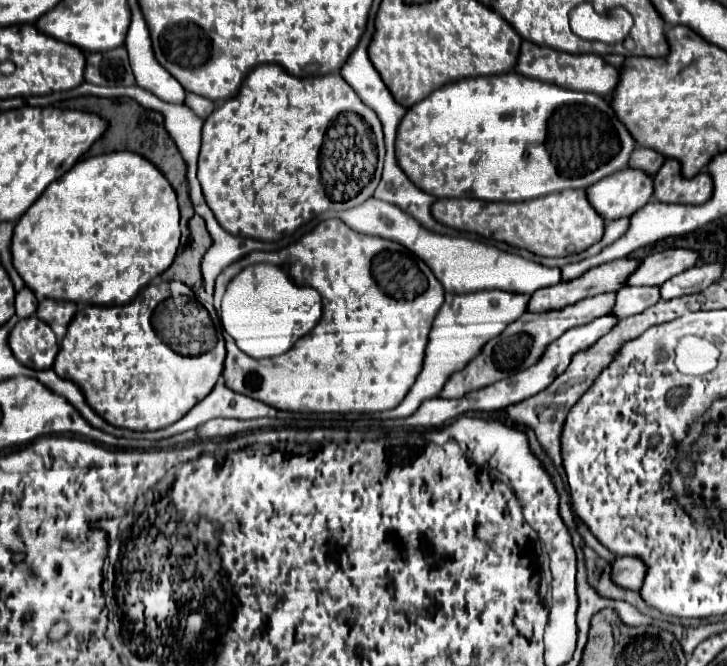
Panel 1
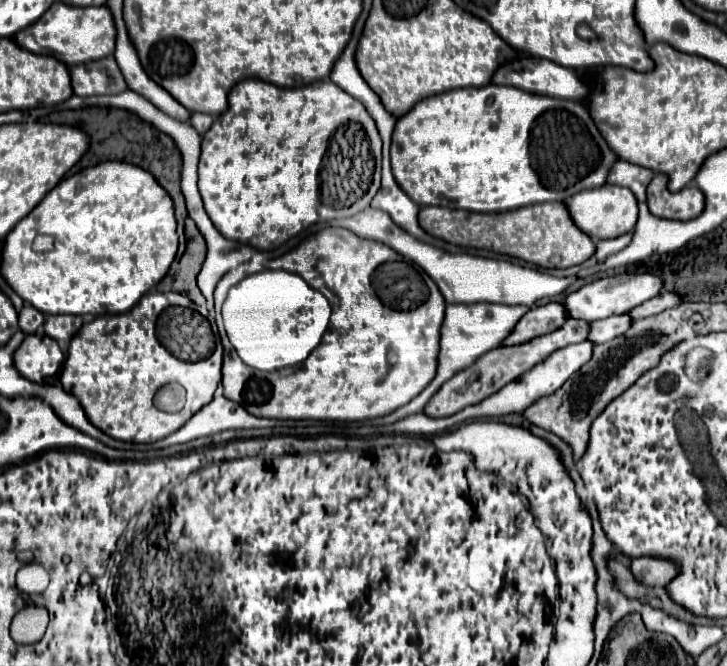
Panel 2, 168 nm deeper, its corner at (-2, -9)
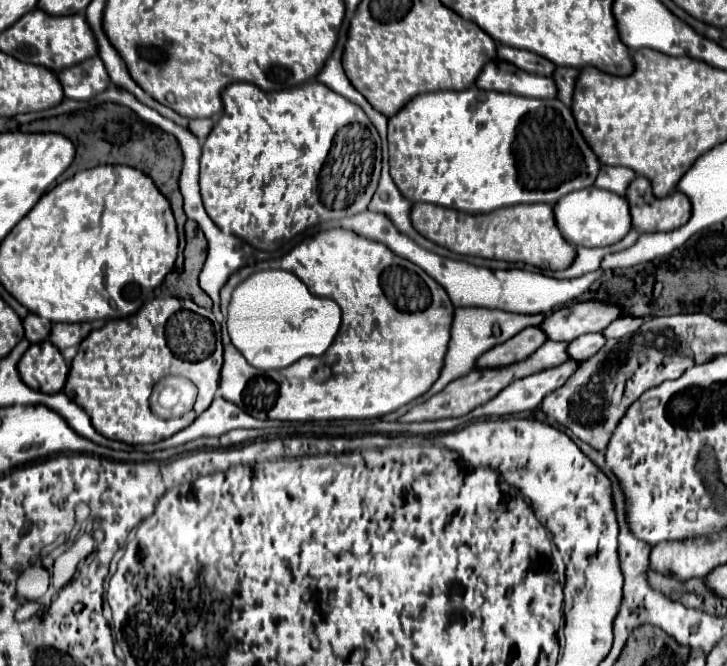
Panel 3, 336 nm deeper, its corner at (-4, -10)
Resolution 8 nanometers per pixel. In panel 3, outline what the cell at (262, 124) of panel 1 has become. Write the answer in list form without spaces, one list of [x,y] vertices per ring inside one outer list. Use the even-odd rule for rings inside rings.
[[[312,81],[312,83],[304,83],[296,89],[288,89],[288,91],[272,91],[272,93],[266,93],[262,91],[260,87],[252,85],[252,83],[232,83],[224,89],[222,93],[222,99],[224,99],[224,115],[222,119],[212,127],[204,147],[202,147],[202,159],[200,159],[200,189],[202,189],[202,201],[204,201],[204,207],[208,211],[208,217],[214,219],[214,223],[222,229],[222,231],[228,231],[240,239],[244,239],[248,245],[260,249],[260,251],[276,251],[282,241],[288,241],[292,239],[294,235],[306,231],[308,227],[314,227],[316,223],[322,223],[322,221],[332,221],[332,219],[344,219],[344,217],[352,217],[360,211],[366,211],[376,187],[378,187],[378,179],[380,179],[380,161],[382,161],[382,149],[380,149],[380,135],[376,131],[376,127],[372,127],[370,119],[366,117],[366,113],[356,107],[354,103],[350,103],[348,99],[344,99],[342,95],[334,93],[332,89],[328,89],[326,85],[318,83],[318,81]],[[348,125],[360,125],[364,127],[368,133],[370,133],[370,149],[364,147],[364,143],[360,141],[360,149],[350,149],[350,141],[346,143],[348,147],[344,149],[334,149],[332,143],[334,143],[334,137],[336,133],[342,129],[342,127],[348,127]]]

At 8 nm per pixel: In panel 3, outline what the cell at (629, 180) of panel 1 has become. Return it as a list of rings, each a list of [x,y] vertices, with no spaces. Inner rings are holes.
[[[598,187],[574,191],[572,195],[560,199],[560,203],[554,205],[554,217],[564,239],[568,239],[568,243],[574,247],[606,247],[624,239],[632,229],[632,217],[626,197]]]

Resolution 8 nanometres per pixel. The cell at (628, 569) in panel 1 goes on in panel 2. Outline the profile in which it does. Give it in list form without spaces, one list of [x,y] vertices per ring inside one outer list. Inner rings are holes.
[[[640,556],[632,560],[632,574],[646,586],[666,586],[674,574],[678,574],[678,566],[670,562],[670,558],[650,558]]]

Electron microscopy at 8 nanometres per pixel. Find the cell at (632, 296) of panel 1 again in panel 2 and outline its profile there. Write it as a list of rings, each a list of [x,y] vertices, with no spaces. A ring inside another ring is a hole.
[[[626,314],[622,316],[610,316],[606,320],[598,320],[594,324],[590,324],[590,334],[586,340],[590,340],[592,344],[604,344],[620,334],[624,334],[630,328],[630,318]]]

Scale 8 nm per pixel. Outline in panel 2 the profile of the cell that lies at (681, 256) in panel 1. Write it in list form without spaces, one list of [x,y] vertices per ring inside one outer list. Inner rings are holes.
[[[618,274],[612,278],[602,278],[602,280],[596,280],[592,284],[582,286],[580,290],[568,294],[562,306],[566,306],[568,318],[596,322],[602,318],[626,314],[634,306],[658,296],[660,292],[662,292],[662,280],[654,274]]]

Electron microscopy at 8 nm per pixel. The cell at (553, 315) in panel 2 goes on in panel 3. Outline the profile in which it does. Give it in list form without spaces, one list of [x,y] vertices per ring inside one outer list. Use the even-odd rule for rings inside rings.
[[[526,327],[524,331],[520,331],[506,343],[500,343],[500,345],[492,347],[490,351],[486,351],[478,359],[476,367],[498,367],[504,363],[512,363],[516,359],[526,359],[544,341],[546,341],[546,333],[540,327]]]

